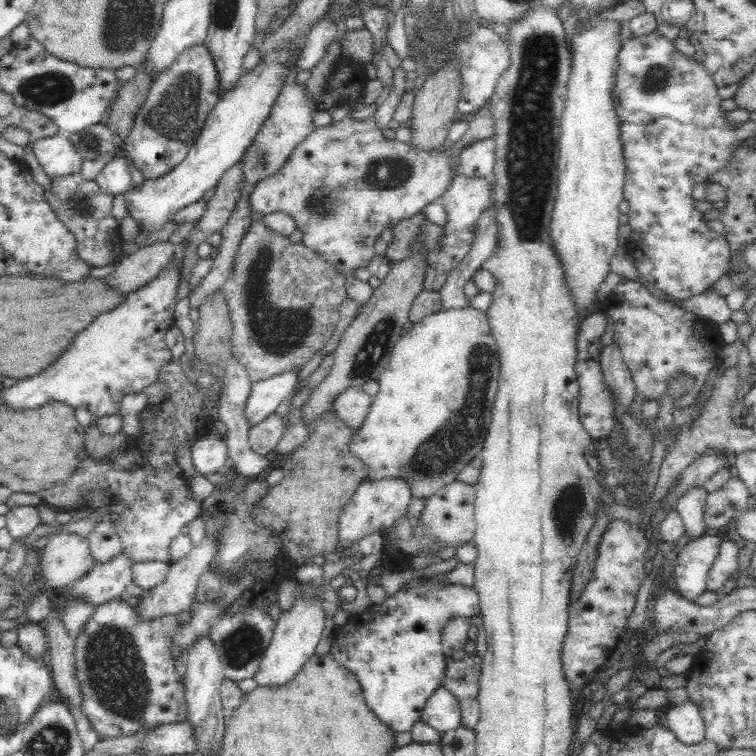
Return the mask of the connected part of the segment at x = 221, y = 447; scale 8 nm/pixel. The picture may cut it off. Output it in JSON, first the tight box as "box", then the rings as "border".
{"box":[190,432,230,475],"border":[[[212,432],[206,433],[190,445],[192,466],[201,475],[218,471],[224,464],[230,463],[227,455],[227,444],[223,437]]]}

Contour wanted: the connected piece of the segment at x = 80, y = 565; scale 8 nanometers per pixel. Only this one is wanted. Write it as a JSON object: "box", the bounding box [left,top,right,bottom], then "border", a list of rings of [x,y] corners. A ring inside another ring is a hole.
{"box":[37,530,95,588],"border":[[[63,530],[57,536],[52,536],[48,544],[40,550],[40,553],[40,565],[37,570],[46,580],[47,588],[71,586],[75,581],[80,580],[95,563],[87,537],[82,537],[76,532]]]}

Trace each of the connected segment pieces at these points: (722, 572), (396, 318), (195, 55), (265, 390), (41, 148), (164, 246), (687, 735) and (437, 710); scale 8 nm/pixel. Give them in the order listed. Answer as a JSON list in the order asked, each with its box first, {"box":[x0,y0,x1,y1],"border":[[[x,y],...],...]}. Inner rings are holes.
[{"box":[707,540,738,591],"border":[[[730,540],[720,541],[719,551],[707,576],[707,589],[718,591],[738,572],[738,546]]]},{"box":[297,242,424,425],"border":[[[414,242],[414,252],[404,262],[390,263],[389,272],[380,283],[373,288],[372,296],[367,300],[358,315],[340,336],[338,345],[333,350],[334,364],[330,372],[322,379],[317,388],[309,390],[300,398],[297,412],[305,425],[315,422],[330,409],[338,394],[352,386],[360,387],[367,380],[377,380],[391,357],[393,346],[405,333],[402,328],[409,320],[409,310],[416,295],[424,289],[423,244]]]},{"box":[124,45,219,178],"border":[[[205,45],[196,46],[180,54],[180,57],[172,62],[170,68],[160,72],[151,82],[146,102],[138,110],[130,136],[124,141],[126,156],[133,159],[134,166],[146,178],[156,178],[172,170],[172,167],[182,162],[188,151],[193,148],[196,137],[199,136],[207,119],[207,114],[219,100],[217,72],[208,48]]]},{"box":[244,372,297,427],"border":[[[284,372],[252,383],[244,408],[244,419],[248,420],[248,427],[262,422],[266,416],[275,412],[282,400],[288,398],[296,388],[296,375],[297,372]]]},{"box":[33,133,84,176],"border":[[[60,133],[33,141],[33,153],[48,176],[78,173],[84,159],[68,135]]]},{"box":[106,239,176,293],"border":[[[171,239],[140,246],[117,266],[116,271],[106,276],[106,281],[122,293],[130,293],[154,282],[175,260],[176,245]]]},{"box":[667,701,705,745],"border":[[[690,701],[682,704],[669,706],[667,713],[668,729],[670,729],[676,740],[692,745],[702,742],[705,738],[705,726],[699,710]]]},{"box":[421,686,460,733],"border":[[[440,686],[426,699],[421,721],[440,733],[460,727],[459,702],[449,690]]]}]

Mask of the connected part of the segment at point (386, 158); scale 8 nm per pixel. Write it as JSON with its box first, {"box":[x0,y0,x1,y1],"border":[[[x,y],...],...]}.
{"box":[247,115,460,278],"border":[[[348,115],[342,121],[333,125],[324,125],[320,126],[320,128],[312,129],[302,139],[302,142],[297,142],[296,146],[292,147],[289,157],[284,161],[284,164],[274,174],[268,175],[256,182],[256,186],[250,190],[250,194],[247,196],[247,203],[252,212],[256,211],[268,214],[275,210],[282,210],[292,215],[296,219],[296,228],[303,230],[302,241],[304,241],[304,244],[312,247],[314,251],[318,252],[318,255],[322,255],[324,259],[332,262],[334,269],[342,271],[346,275],[346,278],[348,278],[353,274],[355,268],[358,268],[358,266],[367,266],[368,261],[374,260],[376,257],[374,241],[380,235],[384,226],[388,224],[393,226],[401,218],[408,218],[417,212],[424,212],[427,204],[430,204],[434,200],[440,200],[441,196],[453,184],[455,176],[460,173],[459,168],[458,170],[454,169],[454,164],[456,164],[456,161],[452,159],[452,155],[442,147],[420,149],[420,147],[414,147],[410,143],[398,141],[396,138],[387,140],[382,136],[381,131],[376,128],[372,117],[362,120],[362,122],[354,122]]]}

